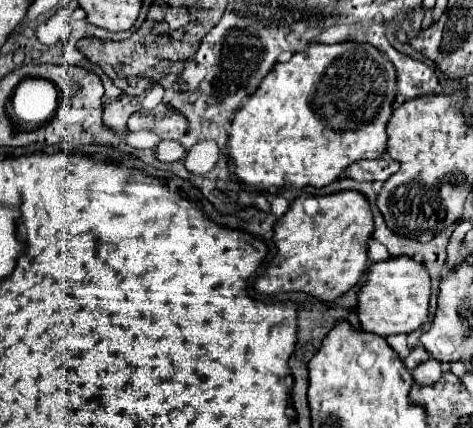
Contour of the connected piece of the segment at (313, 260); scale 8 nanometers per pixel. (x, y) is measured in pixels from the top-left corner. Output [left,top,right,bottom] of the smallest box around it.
[254,191,374,301]

